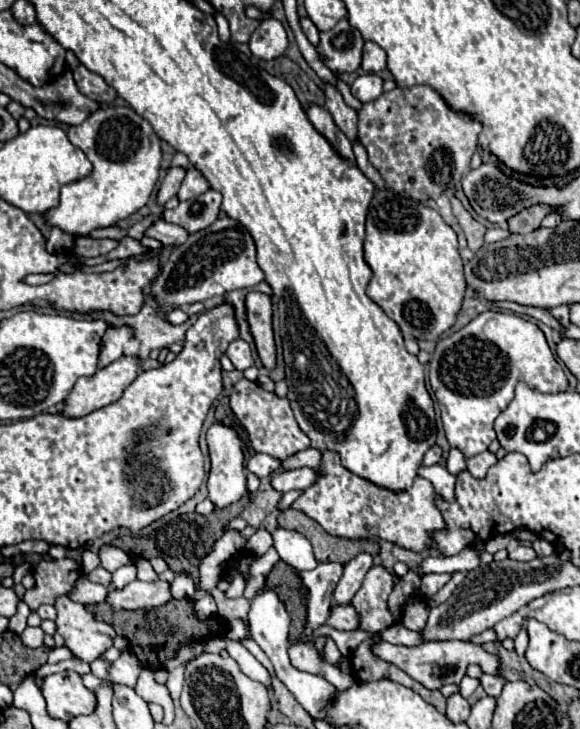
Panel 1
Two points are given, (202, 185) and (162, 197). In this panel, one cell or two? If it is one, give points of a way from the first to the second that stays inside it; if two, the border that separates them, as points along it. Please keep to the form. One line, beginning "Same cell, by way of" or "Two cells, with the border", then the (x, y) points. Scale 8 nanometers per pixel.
Two cells, with the border (177, 197), (178, 191), (182, 186), (182, 181), (184, 180), (186, 174), (186, 169)

